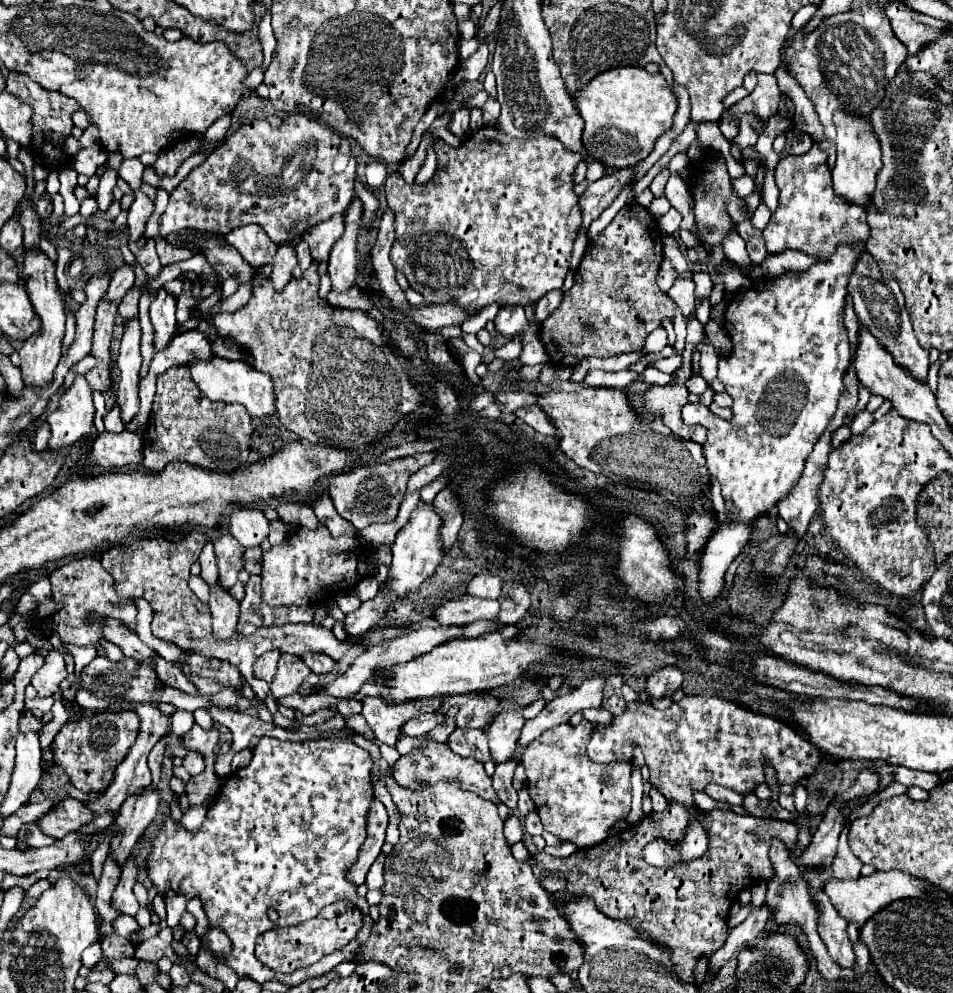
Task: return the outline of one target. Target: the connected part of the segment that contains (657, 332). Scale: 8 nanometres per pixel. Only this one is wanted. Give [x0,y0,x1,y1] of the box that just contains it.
[642,325,668,353]

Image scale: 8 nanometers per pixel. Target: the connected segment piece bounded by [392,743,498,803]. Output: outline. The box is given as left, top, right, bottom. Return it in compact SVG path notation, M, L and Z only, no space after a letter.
M428 743L424 749L414 751L414 753L406 755L406 757L400 757L392 771L394 771L396 781L402 787L408 787L412 791L416 791L418 787L422 787L426 783L438 783L442 779L448 779L448 781L458 781L460 787L464 787L468 791L474 791L482 799L490 799L490 801L498 803L498 797L496 797L496 793L492 789L492 779L486 775L484 765L480 761L476 761L474 757L454 755L450 751L450 747L448 745L442 745L442 743Z

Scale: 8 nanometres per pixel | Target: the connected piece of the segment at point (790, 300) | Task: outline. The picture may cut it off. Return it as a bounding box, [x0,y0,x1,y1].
[682,245,860,603]

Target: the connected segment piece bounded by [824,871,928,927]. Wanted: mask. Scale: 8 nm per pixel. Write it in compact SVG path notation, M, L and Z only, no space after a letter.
M876 871L870 877L858 877L858 879L852 879L852 881L830 879L830 883L826 883L824 891L830 897L830 901L834 903L836 911L844 919L848 919L848 921L862 927L866 923L866 919L870 919L884 905L888 905L896 899L904 899L904 897L922 897L922 895L926 895L928 893L928 883L920 881L916 877L910 877L906 873L900 873L900 871L888 871L888 873Z

